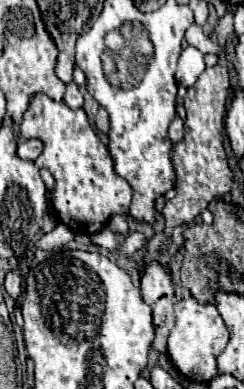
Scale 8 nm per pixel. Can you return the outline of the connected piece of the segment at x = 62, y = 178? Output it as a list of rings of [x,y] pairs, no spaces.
[[[37,92],[29,100],[29,108],[23,114],[23,122],[21,122],[19,134],[25,140],[39,138],[45,144],[45,150],[35,160],[35,164],[39,168],[47,168],[53,174],[53,178],[55,178],[55,192],[53,192],[55,212],[59,216],[59,220],[63,224],[67,224],[73,232],[79,232],[79,234],[95,234],[95,232],[99,232],[107,224],[107,220],[111,216],[115,216],[115,214],[125,216],[129,212],[129,204],[131,204],[133,190],[131,190],[129,182],[115,172],[113,160],[111,160],[105,144],[101,142],[101,138],[97,136],[97,132],[89,124],[89,118],[87,118],[87,114],[83,110],[71,110],[65,102],[55,102],[47,94]]]

